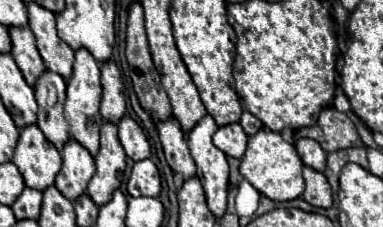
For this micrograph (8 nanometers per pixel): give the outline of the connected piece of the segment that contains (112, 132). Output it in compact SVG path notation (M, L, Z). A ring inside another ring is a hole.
M103 122L101 126L101 148L95 156L95 164L97 170L89 180L87 192L91 200L101 206L107 204L111 200L113 190L121 186L121 174L127 166L127 156L119 144L115 122Z

